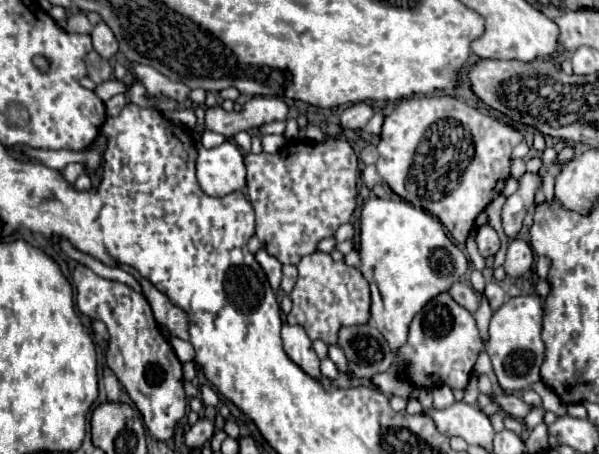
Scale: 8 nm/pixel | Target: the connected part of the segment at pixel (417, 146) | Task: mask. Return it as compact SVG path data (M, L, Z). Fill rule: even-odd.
M442 95L442 97L402 99L402 103L398 103L396 109L384 119L378 143L380 159L376 161L376 169L394 193L398 193L414 207L420 207L436 215L444 223L444 227L452 233L454 241L458 245L464 245L470 229L474 227L474 219L504 189L504 183L510 177L512 167L510 153L522 139L524 137L518 129L480 113L478 109L458 101L456 97Z

